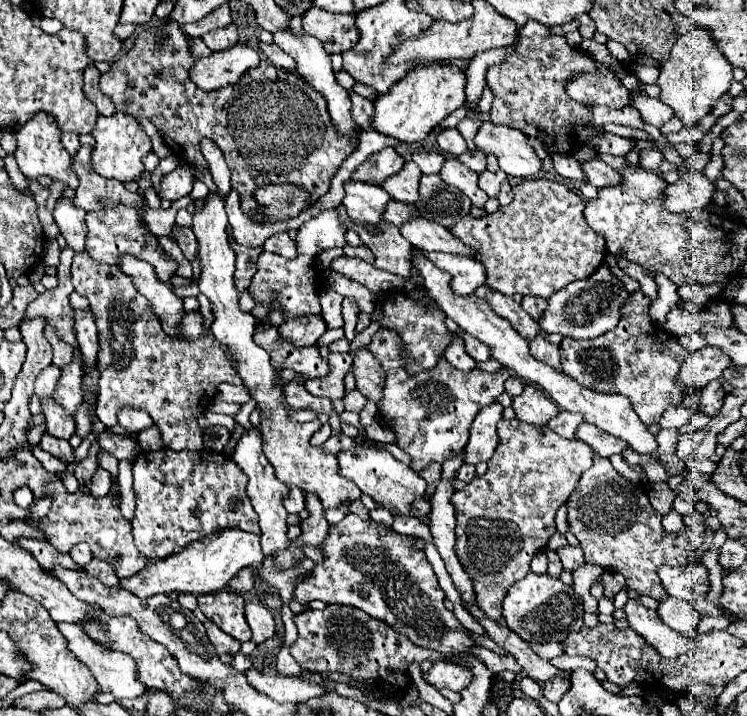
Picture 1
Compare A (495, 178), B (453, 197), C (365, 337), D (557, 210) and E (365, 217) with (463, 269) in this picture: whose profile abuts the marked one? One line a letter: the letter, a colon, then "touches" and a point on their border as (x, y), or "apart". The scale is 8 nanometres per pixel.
A: apart
B: apart
C: apart
D: touches (484, 267)
E: apart

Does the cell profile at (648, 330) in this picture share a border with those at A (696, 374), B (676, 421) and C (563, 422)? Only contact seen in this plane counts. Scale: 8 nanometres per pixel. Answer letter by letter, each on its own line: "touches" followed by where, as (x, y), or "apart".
A: touches (677, 375)
B: touches (667, 409)
C: apart

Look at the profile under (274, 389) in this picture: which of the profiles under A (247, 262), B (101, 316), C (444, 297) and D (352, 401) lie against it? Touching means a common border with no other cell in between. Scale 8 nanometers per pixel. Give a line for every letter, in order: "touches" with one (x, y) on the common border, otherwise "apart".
A: touches (235, 265)
B: touches (225, 356)
C: apart
D: apart

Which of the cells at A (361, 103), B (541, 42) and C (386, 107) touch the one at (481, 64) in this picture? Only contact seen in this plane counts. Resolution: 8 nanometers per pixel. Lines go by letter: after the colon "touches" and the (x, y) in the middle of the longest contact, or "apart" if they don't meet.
A: apart
B: touches (496, 63)
C: touches (465, 86)

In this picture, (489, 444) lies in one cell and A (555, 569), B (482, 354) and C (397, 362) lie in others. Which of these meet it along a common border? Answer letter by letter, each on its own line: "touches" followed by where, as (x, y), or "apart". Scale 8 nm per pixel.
A: apart
B: apart
C: touches (472, 422)

